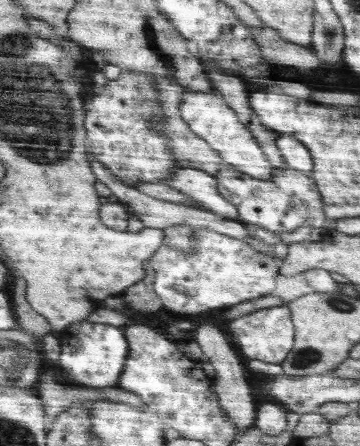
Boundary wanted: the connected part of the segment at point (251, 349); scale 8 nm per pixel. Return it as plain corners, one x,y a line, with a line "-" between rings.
286,304
264,308
230,321
229,334
249,360
259,359
271,364
281,364
295,346
295,325

